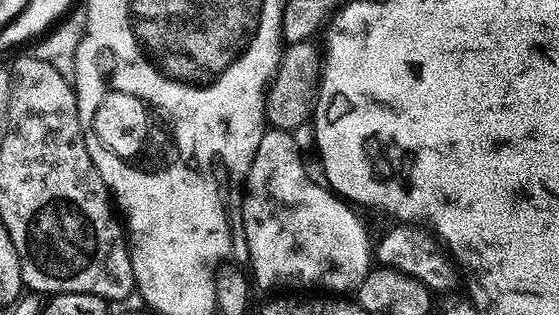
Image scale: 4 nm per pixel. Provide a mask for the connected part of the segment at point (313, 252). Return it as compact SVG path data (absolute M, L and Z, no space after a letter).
M267 127L260 138L260 146L256 146L256 154L252 158L252 166L246 175L242 198L242 225L246 235L248 265L250 264L251 269L249 268L249 271L252 273L253 283L255 285L258 283L262 288L278 288L274 290L321 290L326 294L353 293L360 286L360 282L364 282L364 278L370 273L372 267L372 240L370 244L370 236L366 233L366 228L362 225L361 218L353 212L355 209L347 201L331 192L329 187L321 188L316 186L311 179L302 178L305 170L300 170L300 165L303 164L304 156L298 153L298 144L294 141L294 136L295 133L293 131L284 128Z

